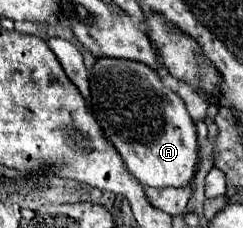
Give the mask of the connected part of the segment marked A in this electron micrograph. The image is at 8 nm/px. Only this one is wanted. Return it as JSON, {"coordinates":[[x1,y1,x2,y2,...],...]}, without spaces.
{"coordinates":[[97,59,91,75,91,107,105,137,143,187,191,187,199,169,197,131,185,103,147,65,125,59]]}

